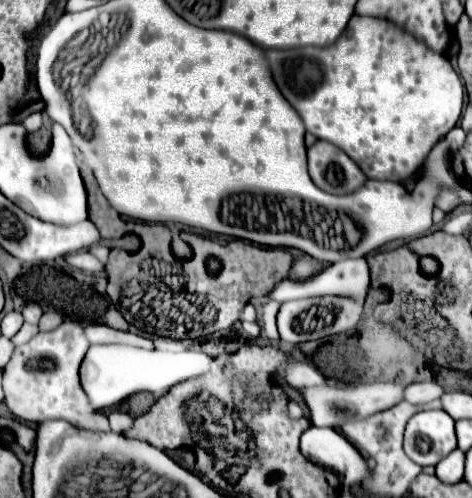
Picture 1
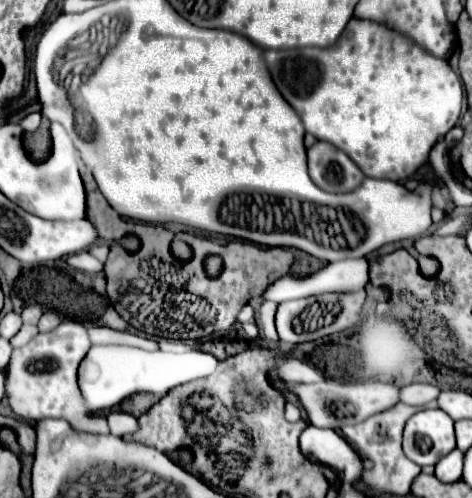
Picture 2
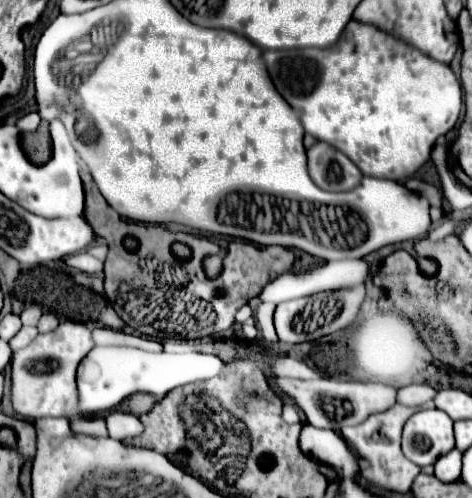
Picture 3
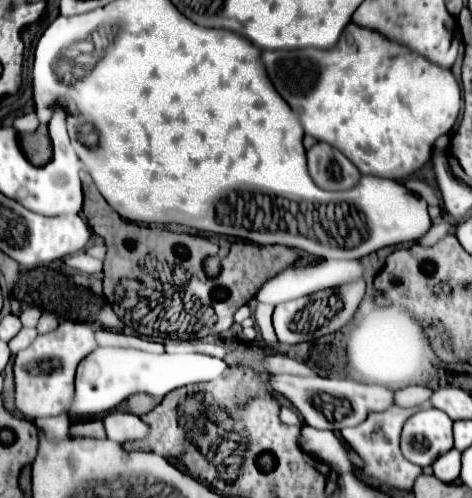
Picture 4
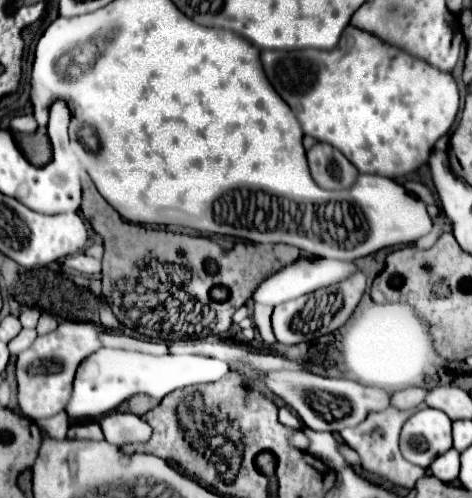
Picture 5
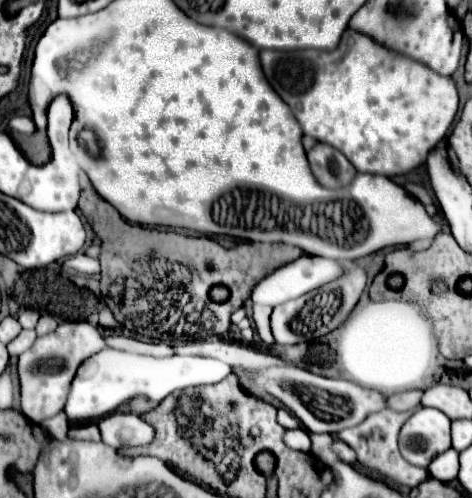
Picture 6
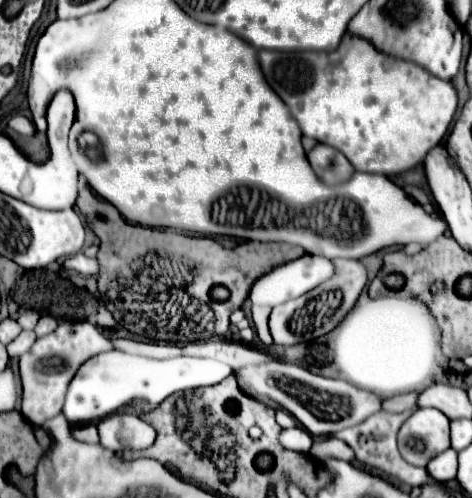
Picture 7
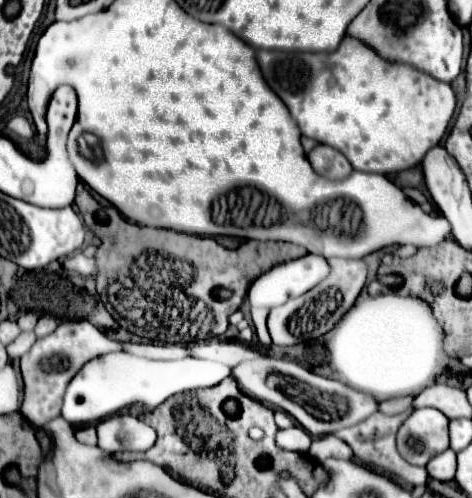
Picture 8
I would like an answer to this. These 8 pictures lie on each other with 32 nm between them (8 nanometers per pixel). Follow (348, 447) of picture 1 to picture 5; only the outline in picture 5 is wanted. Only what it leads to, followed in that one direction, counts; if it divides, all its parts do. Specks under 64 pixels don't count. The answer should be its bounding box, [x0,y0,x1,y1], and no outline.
[304,428,346,468]

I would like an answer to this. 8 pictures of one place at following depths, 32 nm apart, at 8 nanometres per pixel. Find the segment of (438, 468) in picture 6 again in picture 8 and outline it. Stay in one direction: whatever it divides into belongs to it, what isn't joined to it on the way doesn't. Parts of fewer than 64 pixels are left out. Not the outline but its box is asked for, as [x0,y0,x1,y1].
[426,448,456,482]

